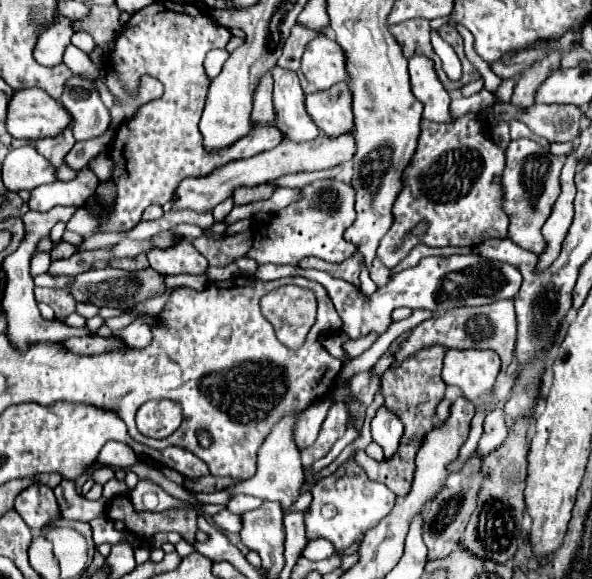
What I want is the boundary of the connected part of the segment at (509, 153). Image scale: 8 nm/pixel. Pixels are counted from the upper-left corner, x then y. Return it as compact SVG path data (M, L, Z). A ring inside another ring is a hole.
M516 139L510 141L506 149L506 167L504 167L504 211L510 217L508 237L516 245L536 255L546 251L546 239L542 235L542 225L552 213L552 207L560 195L560 171L564 163L562 159L554 157L548 149L540 147L536 141L530 139Z

